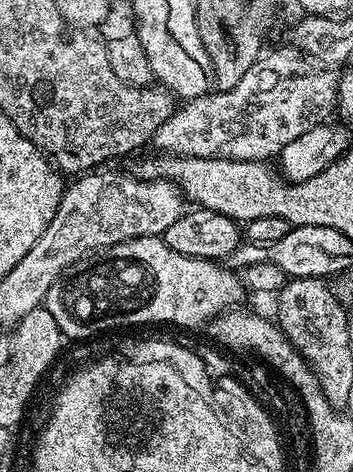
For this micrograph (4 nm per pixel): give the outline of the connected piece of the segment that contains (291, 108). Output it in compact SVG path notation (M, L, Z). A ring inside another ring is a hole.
M286 49L265 51L243 75L238 86L225 92L212 90L179 105L156 131L152 139L153 145L156 144L159 151L169 155L271 161L271 156L279 157L284 148L294 142L294 138L306 134L306 130L314 130L314 126L325 123L331 117L328 115L332 111L337 111L337 77L328 73L331 71L320 71L324 72L304 72L301 76L292 76L292 56Z

